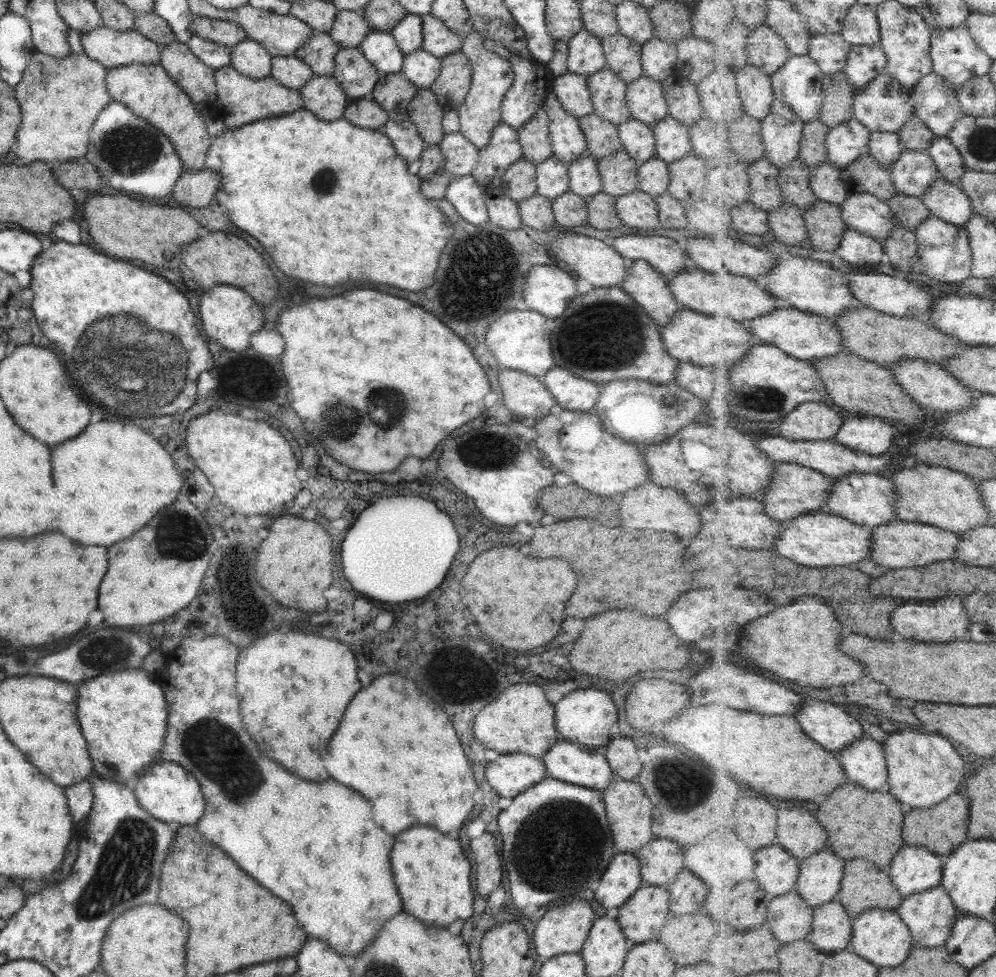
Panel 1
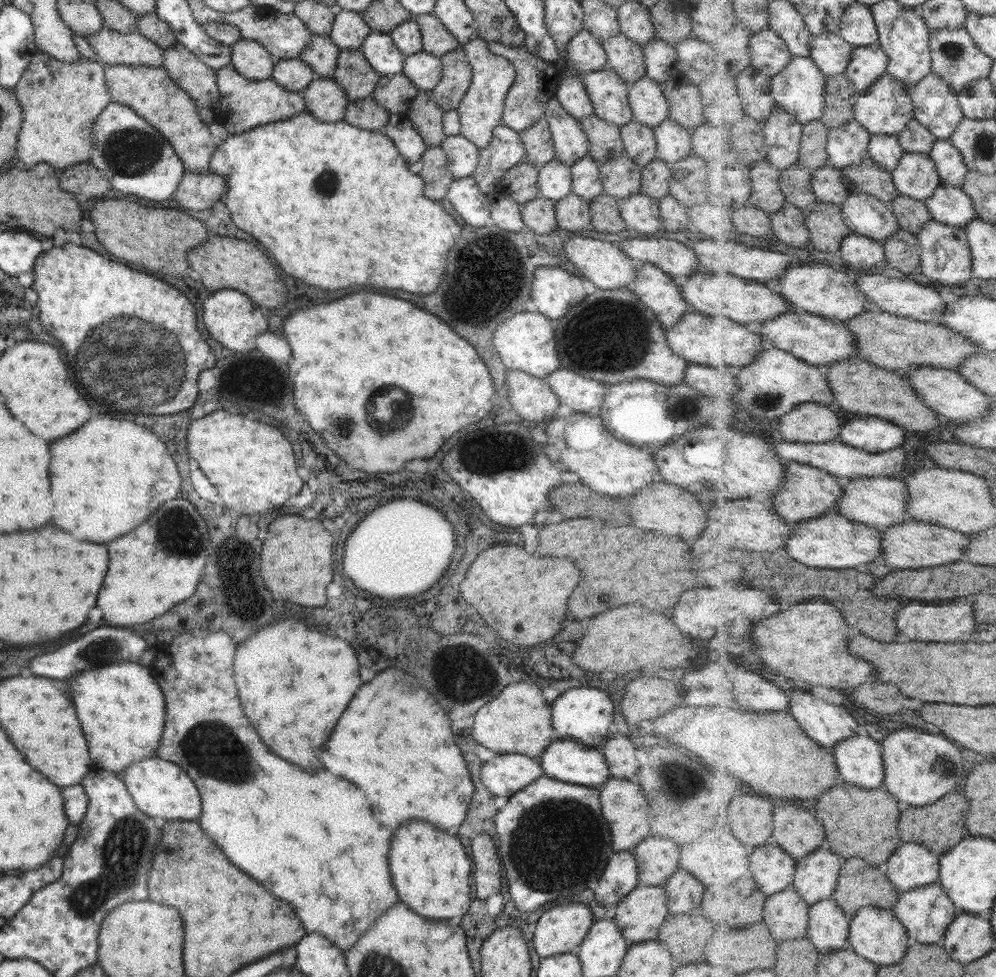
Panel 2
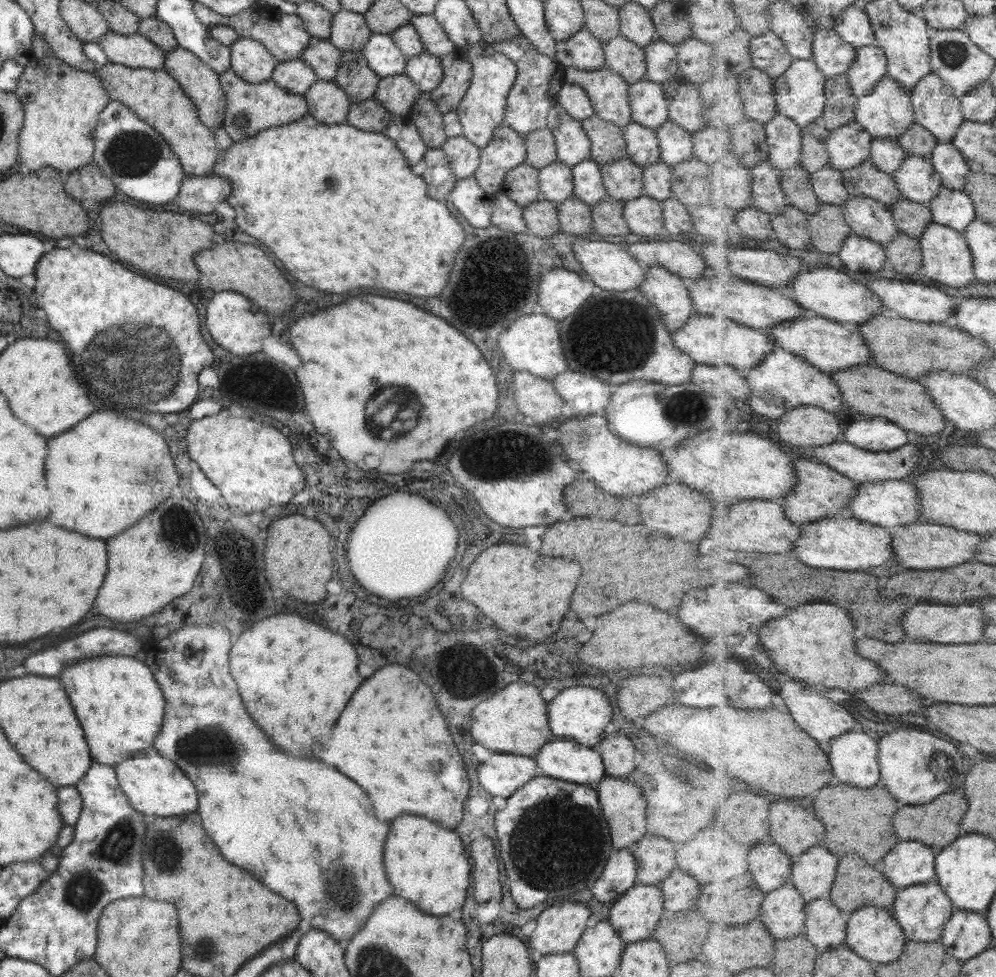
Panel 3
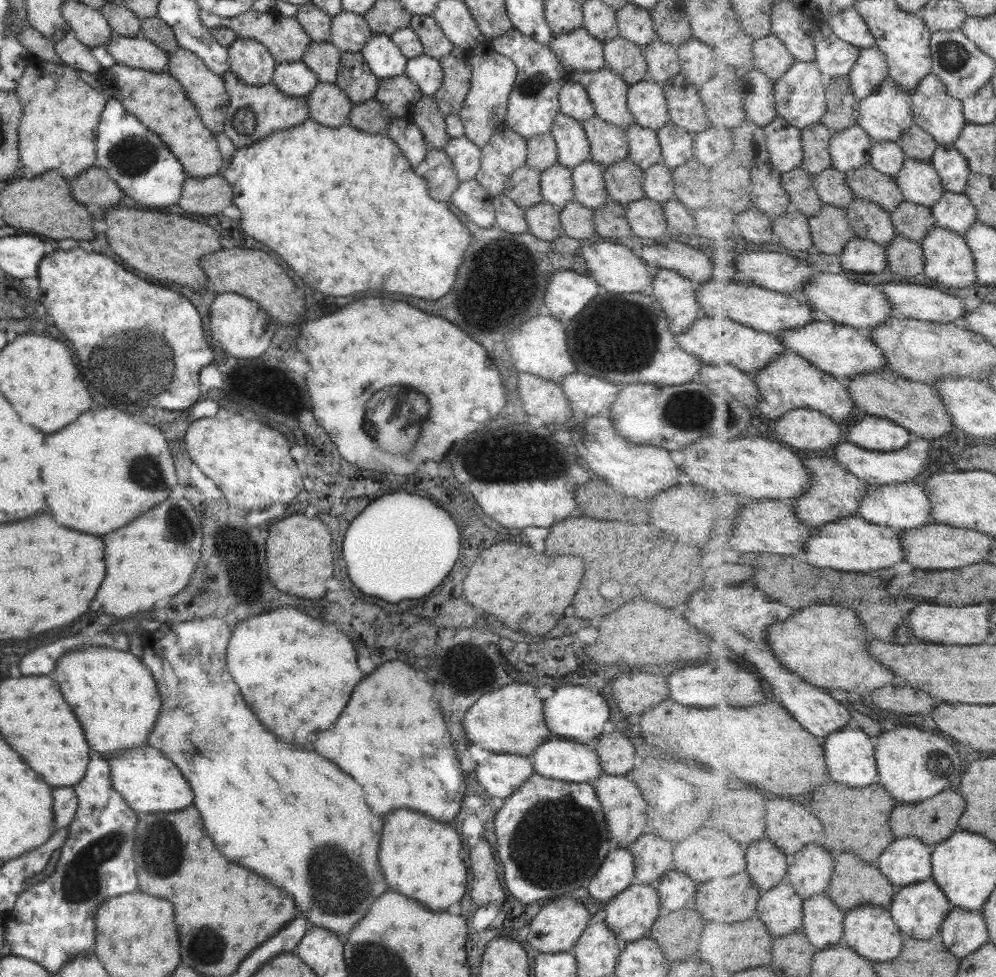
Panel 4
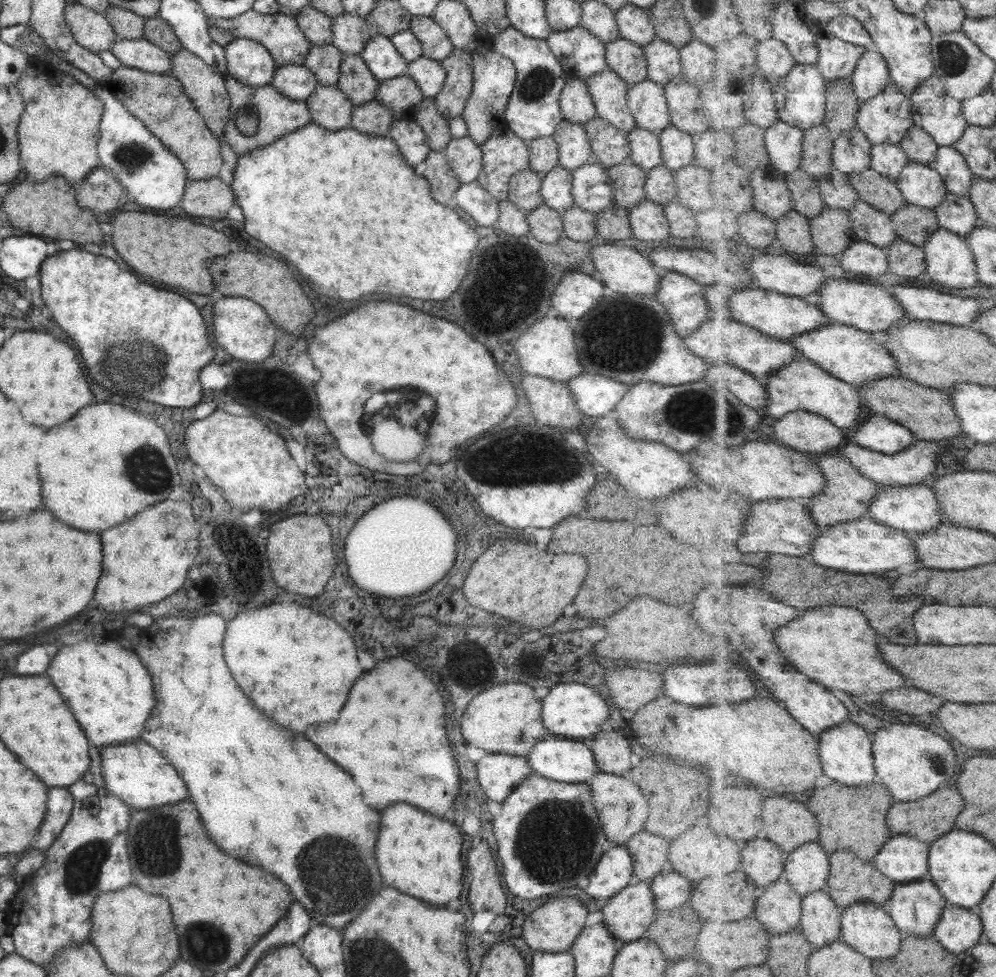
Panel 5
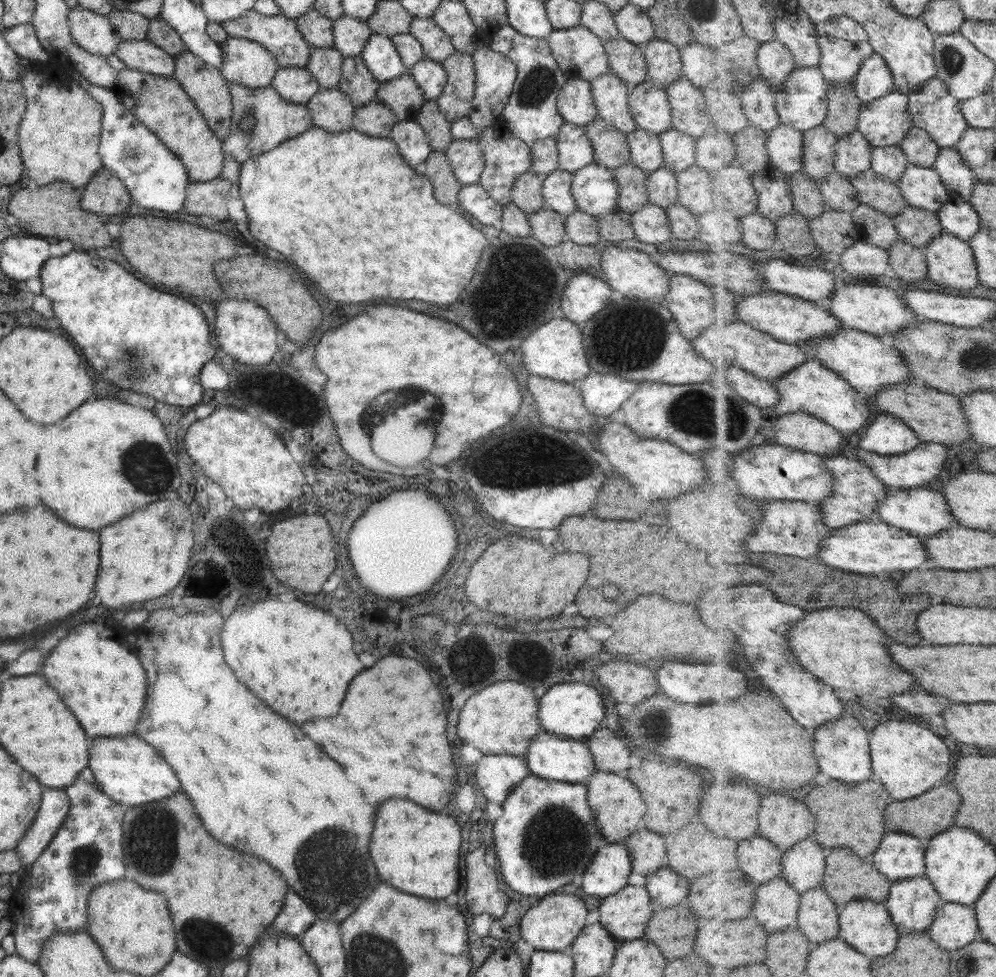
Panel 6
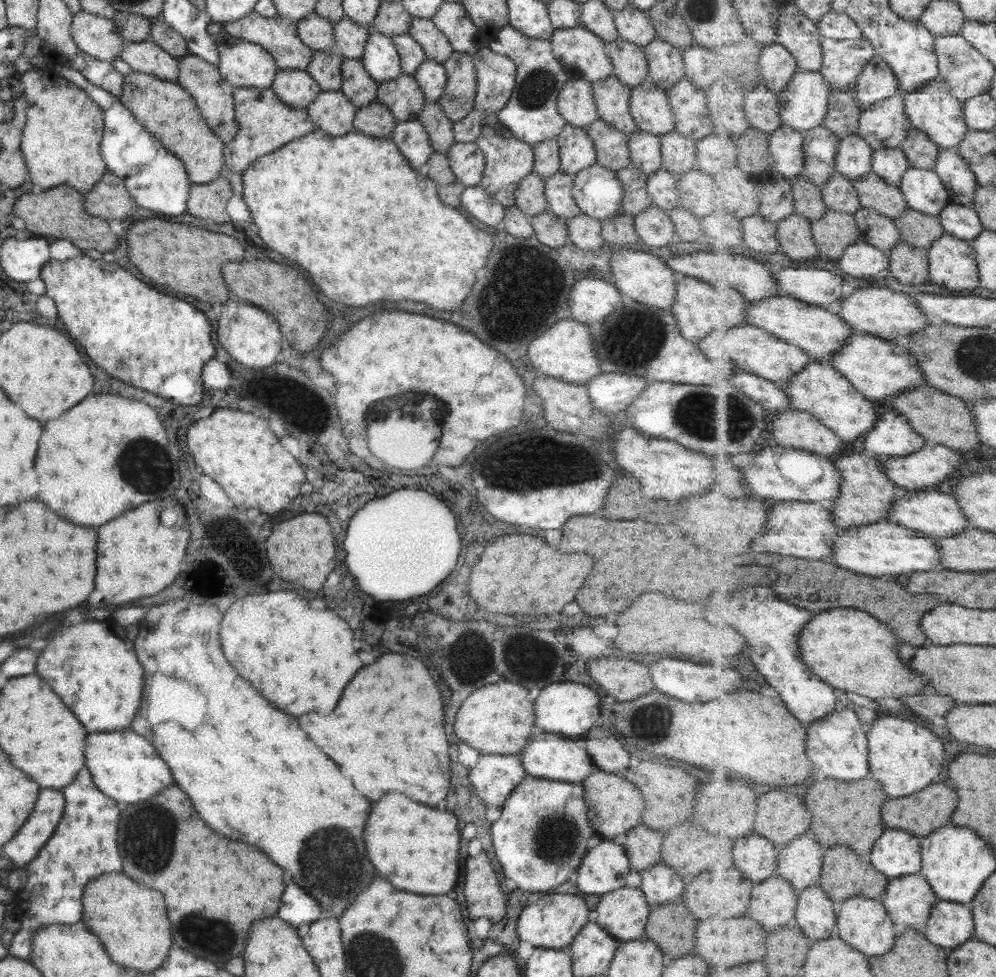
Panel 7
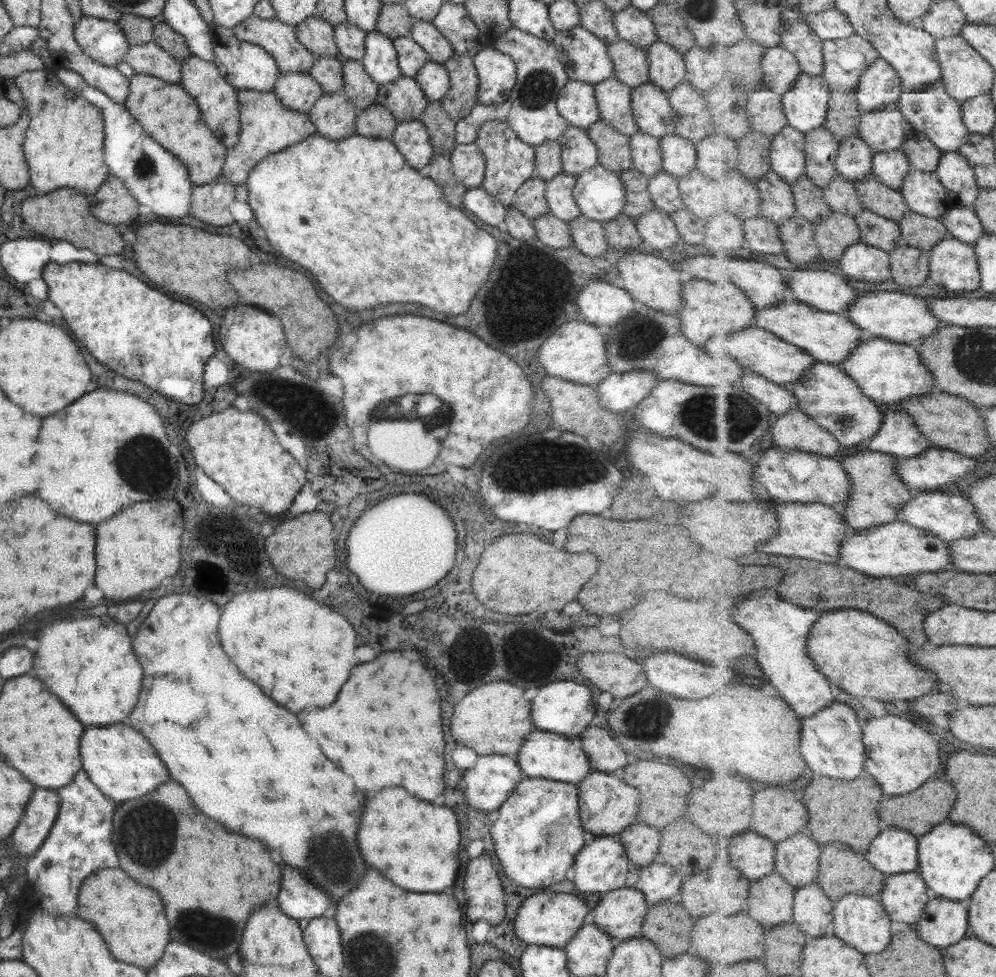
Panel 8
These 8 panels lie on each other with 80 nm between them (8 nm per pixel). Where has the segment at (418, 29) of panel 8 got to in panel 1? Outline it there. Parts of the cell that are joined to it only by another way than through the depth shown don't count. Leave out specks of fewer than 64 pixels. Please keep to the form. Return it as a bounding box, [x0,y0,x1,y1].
[421,15,462,59]

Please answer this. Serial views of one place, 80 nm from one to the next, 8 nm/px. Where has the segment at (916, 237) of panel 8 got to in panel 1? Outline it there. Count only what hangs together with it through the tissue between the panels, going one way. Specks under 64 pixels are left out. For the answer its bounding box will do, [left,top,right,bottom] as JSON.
[887,193,930,231]

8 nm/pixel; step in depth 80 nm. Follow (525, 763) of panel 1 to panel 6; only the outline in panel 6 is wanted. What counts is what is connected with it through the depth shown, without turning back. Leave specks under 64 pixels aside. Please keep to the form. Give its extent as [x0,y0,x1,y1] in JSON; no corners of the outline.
[472,755,530,804]

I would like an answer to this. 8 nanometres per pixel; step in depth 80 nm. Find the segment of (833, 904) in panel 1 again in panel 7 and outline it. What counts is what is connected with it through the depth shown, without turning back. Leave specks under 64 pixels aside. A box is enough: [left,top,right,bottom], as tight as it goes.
[796,885,839,940]

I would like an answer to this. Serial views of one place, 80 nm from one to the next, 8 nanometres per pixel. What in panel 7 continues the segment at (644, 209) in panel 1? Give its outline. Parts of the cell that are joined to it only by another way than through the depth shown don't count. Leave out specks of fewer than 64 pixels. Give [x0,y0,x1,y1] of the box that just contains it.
[634,205,677,247]

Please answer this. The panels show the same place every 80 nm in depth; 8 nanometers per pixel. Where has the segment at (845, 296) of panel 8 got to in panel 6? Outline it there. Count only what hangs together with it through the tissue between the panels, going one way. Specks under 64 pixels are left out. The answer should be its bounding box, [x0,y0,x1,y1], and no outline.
[757,260,837,301]

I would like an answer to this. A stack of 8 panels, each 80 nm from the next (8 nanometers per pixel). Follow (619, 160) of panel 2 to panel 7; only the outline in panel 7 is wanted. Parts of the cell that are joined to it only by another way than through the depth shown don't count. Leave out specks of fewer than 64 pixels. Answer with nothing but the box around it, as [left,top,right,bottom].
[616,165,652,215]

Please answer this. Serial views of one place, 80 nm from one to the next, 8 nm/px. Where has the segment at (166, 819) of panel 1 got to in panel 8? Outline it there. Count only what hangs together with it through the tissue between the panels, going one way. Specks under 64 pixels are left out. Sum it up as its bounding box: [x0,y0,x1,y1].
[79,723,168,804]

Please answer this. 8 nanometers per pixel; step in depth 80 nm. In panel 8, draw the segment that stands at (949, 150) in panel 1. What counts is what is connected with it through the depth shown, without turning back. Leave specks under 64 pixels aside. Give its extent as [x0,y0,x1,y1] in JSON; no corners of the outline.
[936,151,980,209]

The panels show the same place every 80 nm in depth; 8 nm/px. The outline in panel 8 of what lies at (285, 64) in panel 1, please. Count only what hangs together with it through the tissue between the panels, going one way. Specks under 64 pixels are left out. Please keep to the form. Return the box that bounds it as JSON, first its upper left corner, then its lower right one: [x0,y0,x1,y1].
[272,72,323,114]

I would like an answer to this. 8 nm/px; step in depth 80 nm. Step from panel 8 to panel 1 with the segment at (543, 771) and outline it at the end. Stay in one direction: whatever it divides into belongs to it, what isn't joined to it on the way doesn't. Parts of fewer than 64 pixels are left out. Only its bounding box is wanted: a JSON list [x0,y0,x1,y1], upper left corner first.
[541,742,613,792]

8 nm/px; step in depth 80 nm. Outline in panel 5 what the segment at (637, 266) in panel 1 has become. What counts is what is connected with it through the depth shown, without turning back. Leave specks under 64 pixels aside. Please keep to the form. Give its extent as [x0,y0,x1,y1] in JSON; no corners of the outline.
[655,274,712,339]

